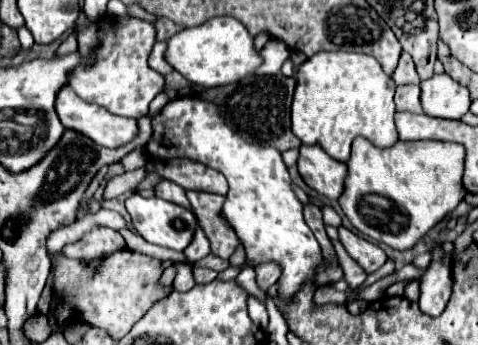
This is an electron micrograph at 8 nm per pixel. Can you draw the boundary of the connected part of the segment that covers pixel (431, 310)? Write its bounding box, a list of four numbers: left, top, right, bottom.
[420,246,450,316]

